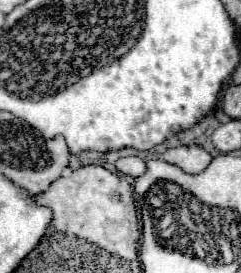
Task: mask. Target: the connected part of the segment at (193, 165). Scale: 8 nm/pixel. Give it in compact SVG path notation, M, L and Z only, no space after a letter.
M189 145L189 147L173 147L173 149L167 149L163 153L163 159L167 163L173 163L173 165L181 167L185 173L201 173L201 171L207 169L207 165L211 163L213 157L203 147Z

